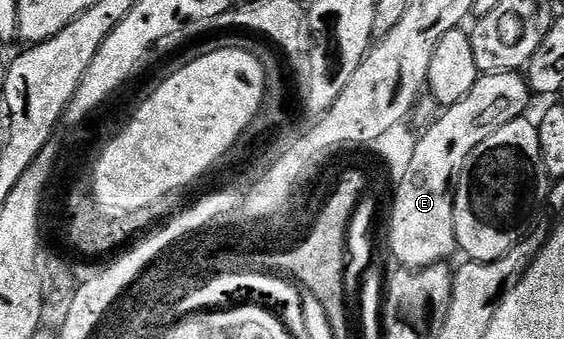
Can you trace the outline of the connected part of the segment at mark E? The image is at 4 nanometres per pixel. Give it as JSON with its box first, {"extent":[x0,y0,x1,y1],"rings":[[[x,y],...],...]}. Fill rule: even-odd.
{"extent":[389,72,529,268],"rings":[[[508,72],[506,74],[483,74],[473,88],[459,102],[446,107],[443,115],[436,117],[431,127],[422,135],[418,135],[418,142],[414,149],[413,160],[410,161],[409,172],[398,179],[395,190],[395,200],[391,210],[389,222],[389,248],[394,258],[407,268],[425,268],[447,257],[457,247],[454,236],[453,192],[451,183],[459,173],[463,162],[475,148],[487,137],[493,136],[503,125],[510,121],[524,117],[528,113],[527,98],[529,87],[527,79],[522,73]]]}

